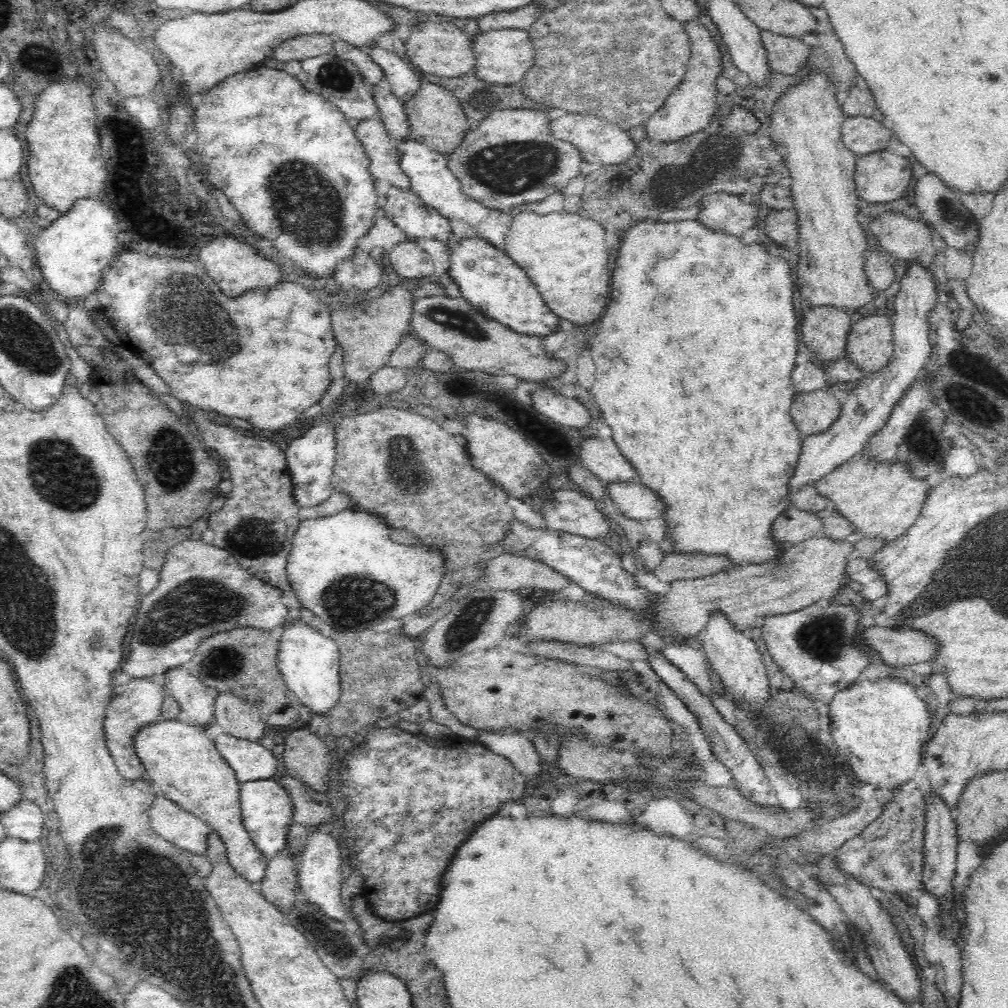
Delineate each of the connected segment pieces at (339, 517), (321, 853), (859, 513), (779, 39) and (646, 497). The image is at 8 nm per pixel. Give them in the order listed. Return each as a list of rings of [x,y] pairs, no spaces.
[[[357,507],[346,508],[330,516],[316,516],[300,520],[294,536],[292,536],[292,548],[288,552],[287,577],[296,598],[301,603],[302,608],[318,616],[326,624],[330,624],[336,630],[358,629],[360,627],[372,627],[388,619],[405,620],[408,616],[418,615],[420,611],[431,602],[436,594],[440,581],[444,579],[446,573],[446,560],[444,553],[437,546],[418,546],[410,544],[400,544],[391,539],[392,526],[388,526],[379,514],[372,514],[368,510]]]
[[[324,831],[310,833],[308,843],[300,856],[298,863],[298,880],[301,896],[316,905],[326,916],[334,920],[352,920],[351,908],[345,908],[341,897],[341,886],[347,875],[344,858],[340,851],[340,842],[334,840]]]
[[[867,449],[848,462],[840,464],[834,471],[814,482],[816,490],[822,495],[833,500],[834,506],[853,525],[856,532],[864,537],[880,537],[885,543],[894,540],[896,536],[904,534],[921,513],[922,507],[932,490],[927,478],[916,478],[910,467],[903,460],[884,460],[879,462],[867,454]]]
[[[762,31],[760,33],[768,68],[773,72],[786,72],[794,75],[810,56],[810,47],[795,37]]]
[[[638,481],[604,483],[606,497],[616,508],[624,512],[624,516],[642,520],[660,518],[664,514],[664,503],[652,489]]]

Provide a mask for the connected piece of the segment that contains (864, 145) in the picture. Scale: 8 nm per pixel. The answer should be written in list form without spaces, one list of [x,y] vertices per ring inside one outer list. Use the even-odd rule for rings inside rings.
[[[847,117],[841,126],[842,144],[858,156],[886,150],[892,136],[888,127],[872,117]]]

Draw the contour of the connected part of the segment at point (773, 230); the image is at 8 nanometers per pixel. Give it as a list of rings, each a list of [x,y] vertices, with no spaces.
[[[794,208],[786,210],[772,210],[765,220],[765,230],[768,233],[767,236],[772,238],[774,242],[781,246],[782,248],[787,248],[788,250],[797,249],[798,244],[798,215]]]

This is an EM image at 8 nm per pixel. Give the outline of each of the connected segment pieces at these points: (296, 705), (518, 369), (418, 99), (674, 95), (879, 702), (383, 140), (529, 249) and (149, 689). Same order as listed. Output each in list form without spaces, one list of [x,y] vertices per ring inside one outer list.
[[[238,627],[202,639],[189,663],[184,665],[200,681],[217,690],[230,693],[256,707],[261,719],[271,729],[294,724],[306,712],[300,699],[287,687],[277,665],[279,639],[270,631]]]
[[[427,296],[416,299],[413,304],[410,332],[422,341],[426,341],[431,349],[438,349],[452,356],[452,361],[458,367],[467,370],[480,370],[492,375],[514,375],[531,381],[549,383],[556,381],[560,374],[566,372],[566,364],[562,360],[548,357],[545,337],[524,335],[512,331],[501,322],[488,318],[478,308],[472,306],[464,297],[452,298],[447,296]]]
[[[422,79],[418,92],[412,94],[410,100],[403,101],[403,105],[406,115],[408,115],[408,123],[410,123],[408,138],[420,141],[440,154],[450,154],[460,142],[464,141],[469,131],[468,119],[458,97],[448,88],[433,84],[432,80]]]
[[[698,20],[684,22],[684,32],[690,41],[690,58],[682,82],[670,93],[664,104],[644,122],[644,132],[647,140],[654,143],[674,143],[686,136],[695,134],[708,126],[716,108],[716,79],[720,74],[720,52],[722,47],[716,44],[710,31]]]
[[[906,675],[900,678],[878,678],[864,680],[857,686],[840,690],[829,704],[830,728],[840,752],[850,762],[852,770],[864,784],[873,784],[877,789],[894,789],[912,780],[923,762],[926,746],[924,742],[932,737],[932,716],[935,708],[932,698],[920,696],[916,688],[906,681]]]
[[[374,116],[353,123],[358,141],[362,143],[370,162],[368,171],[375,180],[383,180],[404,190],[410,189],[410,179],[400,168],[400,155],[390,143],[389,135],[380,117]]]
[[[516,210],[506,235],[504,251],[527,272],[548,307],[561,320],[570,320],[580,327],[600,318],[604,308],[594,306],[606,304],[610,294],[610,254],[602,226],[583,213],[562,211],[546,216]]]
[[[140,676],[113,686],[113,697],[108,704],[103,730],[117,769],[128,780],[145,777],[144,763],[135,751],[136,736],[140,730],[161,720],[162,705],[166,697],[168,691],[163,679],[159,677]]]

